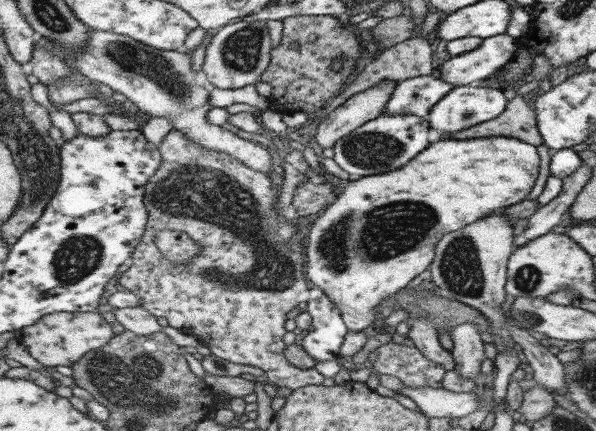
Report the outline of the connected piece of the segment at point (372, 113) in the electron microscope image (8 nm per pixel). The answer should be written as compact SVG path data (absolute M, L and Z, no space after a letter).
M384 80L368 91L351 96L331 111L318 127L316 138L319 147L323 150L333 148L337 141L361 128L367 120L379 117L396 85L394 80Z

